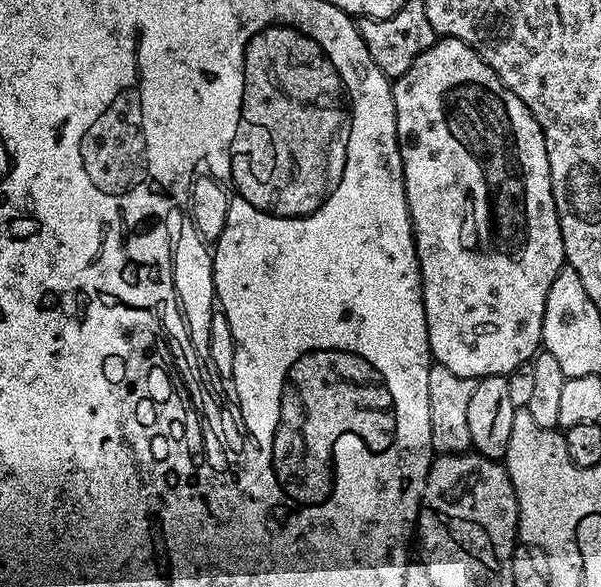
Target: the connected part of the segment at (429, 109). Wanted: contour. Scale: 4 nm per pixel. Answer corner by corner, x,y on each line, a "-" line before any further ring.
442,36
430,48
423,50
423,54
419,54
419,58
411,62
411,70
392,81
391,87
407,206
413,223
413,240
417,244
417,261
421,267
421,293
432,359
447,366
451,374
459,374
463,378
478,381
483,376
508,377
509,373
519,366
530,363
542,347
543,310
547,306
547,290
551,290
551,282
555,282
559,270
567,264
543,130
536,116
533,116
523,101
497,77
495,70
491,70
491,66
483,62
480,54
467,42
454,36

